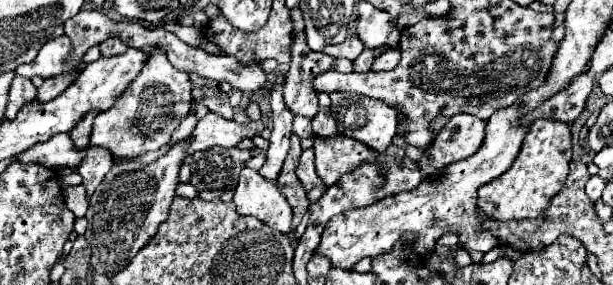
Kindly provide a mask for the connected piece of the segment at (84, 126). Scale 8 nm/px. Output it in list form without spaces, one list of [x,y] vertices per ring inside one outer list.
[[[96,111],[86,113],[86,115],[76,123],[76,127],[70,131],[70,137],[72,137],[72,141],[74,141],[74,145],[76,145],[78,149],[86,149],[86,147],[90,145],[90,129],[92,129],[92,119],[94,119],[96,115],[98,115]]]

